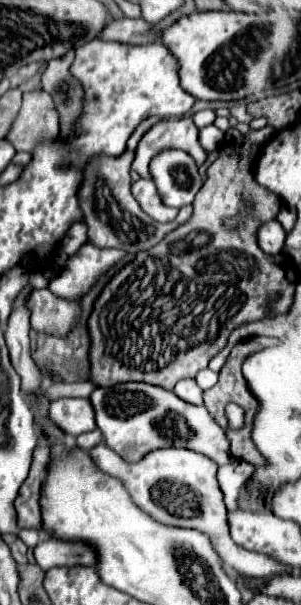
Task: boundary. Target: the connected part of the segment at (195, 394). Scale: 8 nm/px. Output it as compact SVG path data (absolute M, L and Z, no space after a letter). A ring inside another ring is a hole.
M181 380L181 384L177 384L173 392L175 392L181 400L185 400L185 402L191 402L191 404L197 404L197 406L203 404L201 388L197 386L195 380Z

